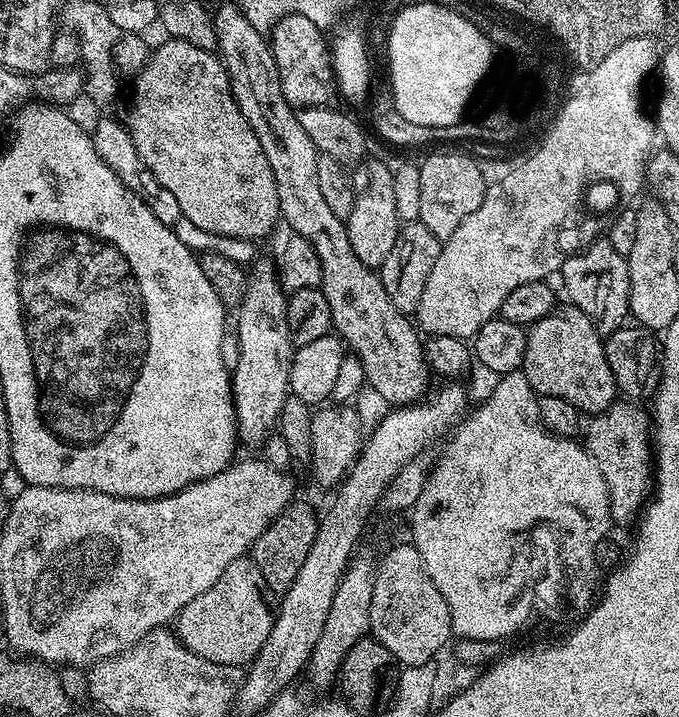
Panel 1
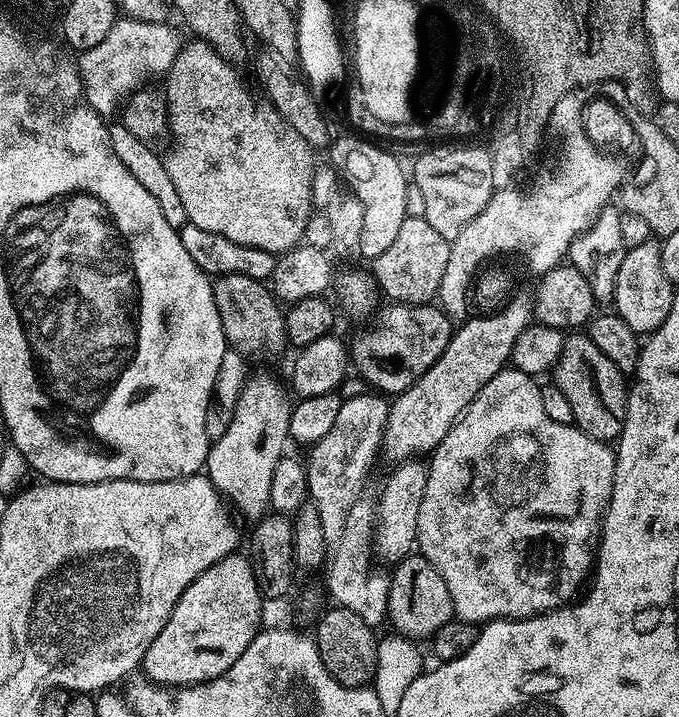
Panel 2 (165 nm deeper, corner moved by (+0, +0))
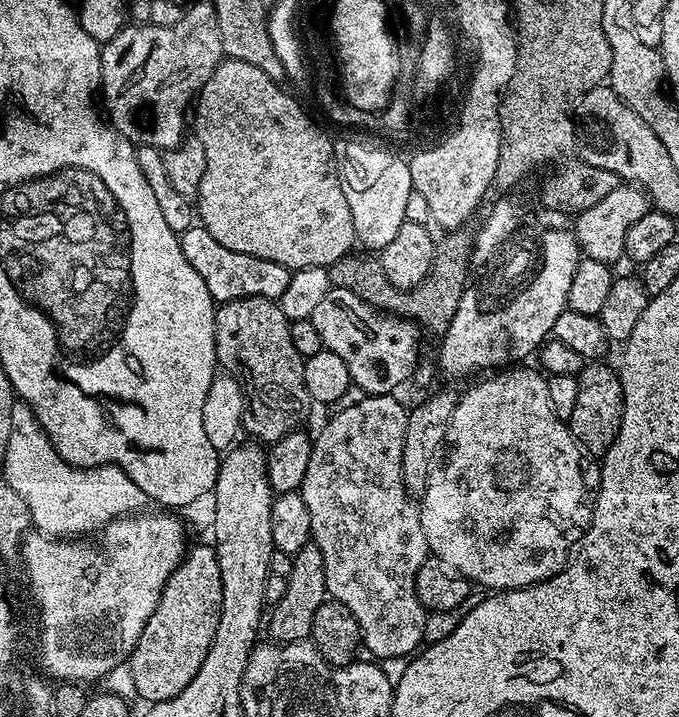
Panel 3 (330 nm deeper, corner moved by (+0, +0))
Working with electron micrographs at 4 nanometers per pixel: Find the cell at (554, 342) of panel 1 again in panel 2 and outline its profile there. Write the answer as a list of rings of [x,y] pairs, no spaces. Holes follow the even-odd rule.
[[[572,334],[565,339],[560,361],[557,362],[554,369],[554,383],[558,386],[558,390],[562,390],[562,394],[566,394],[566,398],[574,410],[572,423],[577,428],[582,429],[587,436],[593,436],[595,440],[619,441],[622,426],[626,422],[626,406],[628,405],[630,384],[625,373],[620,372],[618,366],[614,366],[614,362],[610,362],[610,358],[606,358],[606,354],[602,354],[602,350],[598,350],[598,346],[594,346],[594,342],[588,335]]]

